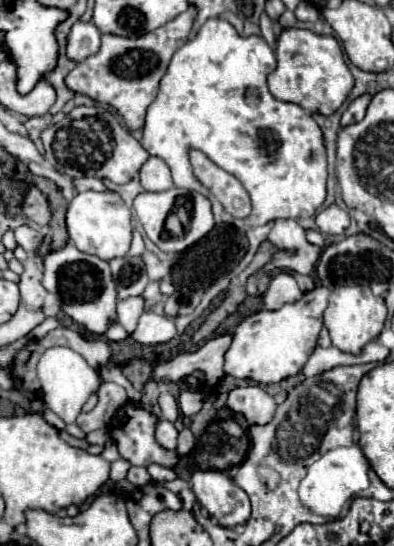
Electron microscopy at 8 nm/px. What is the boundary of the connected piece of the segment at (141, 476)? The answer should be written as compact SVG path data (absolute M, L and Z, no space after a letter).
M130 466L130 470L128 470L128 480L130 480L134 486L144 486L144 484L150 482L150 474L146 472L146 468Z

